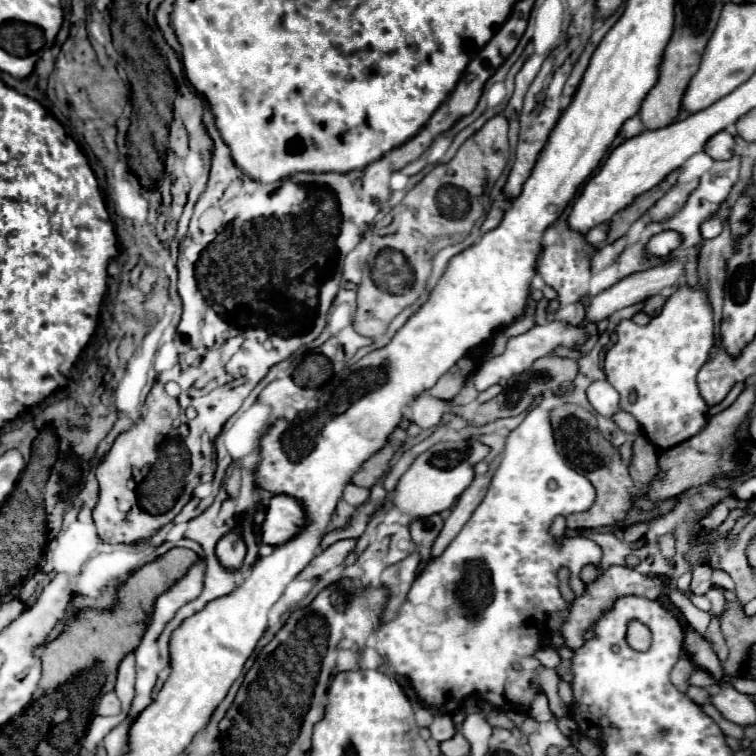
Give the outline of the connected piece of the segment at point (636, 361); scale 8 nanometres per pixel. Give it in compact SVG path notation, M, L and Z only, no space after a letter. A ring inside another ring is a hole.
M681 285L649 325L641 327L623 319L617 333L619 339L609 349L605 373L621 395L621 409L633 413L647 439L661 449L697 435L707 421L709 407L699 395L695 377L713 347L713 311L705 291ZM631 391L637 393L637 403L629 403Z

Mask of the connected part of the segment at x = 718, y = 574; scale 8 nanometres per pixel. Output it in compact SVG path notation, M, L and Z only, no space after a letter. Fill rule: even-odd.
M713 569L711 583L713 583L713 585L719 585L719 587L725 587L725 589L735 589L733 579L731 579L725 571L721 571L721 569Z

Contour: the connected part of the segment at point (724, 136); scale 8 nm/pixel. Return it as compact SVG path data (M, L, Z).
M721 131L707 141L705 153L711 155L713 159L731 159L733 157L733 145L735 145L733 135L727 131Z

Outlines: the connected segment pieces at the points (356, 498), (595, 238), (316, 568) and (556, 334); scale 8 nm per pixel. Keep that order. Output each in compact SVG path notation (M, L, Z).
M349 483L349 485L345 487L345 491L343 491L343 499L345 499L349 505L359 507L359 505L363 505L363 503L369 499L369 489L363 489L363 487L357 487L357 485Z
M603 223L603 225L597 225L595 229L591 229L589 233L587 233L587 241L591 243L591 245L599 245L599 243L603 243L605 239L607 239L607 233L609 233L609 223Z
M343 539L343 541L337 541L333 543L331 547L327 547L323 553L319 553L301 573L299 573L299 579L315 579L315 577L321 577L323 573L327 573L329 569L341 565L347 555L355 549L357 545L357 539Z
M547 321L545 325L535 325L533 329L529 329L527 333L523 335L517 335L517 337L511 337L509 343L507 343L507 349L503 355L497 355L493 357L491 361L483 363L483 367L477 371L475 375L475 389L477 391L485 391L487 387L495 385L501 377L509 379L513 375L519 375L523 371L527 371L535 359L539 357L545 357L549 353L553 353L557 347L569 347L569 337L573 333L581 333L581 327L575 327L575 325L569 325L569 323L563 323L563 321Z

